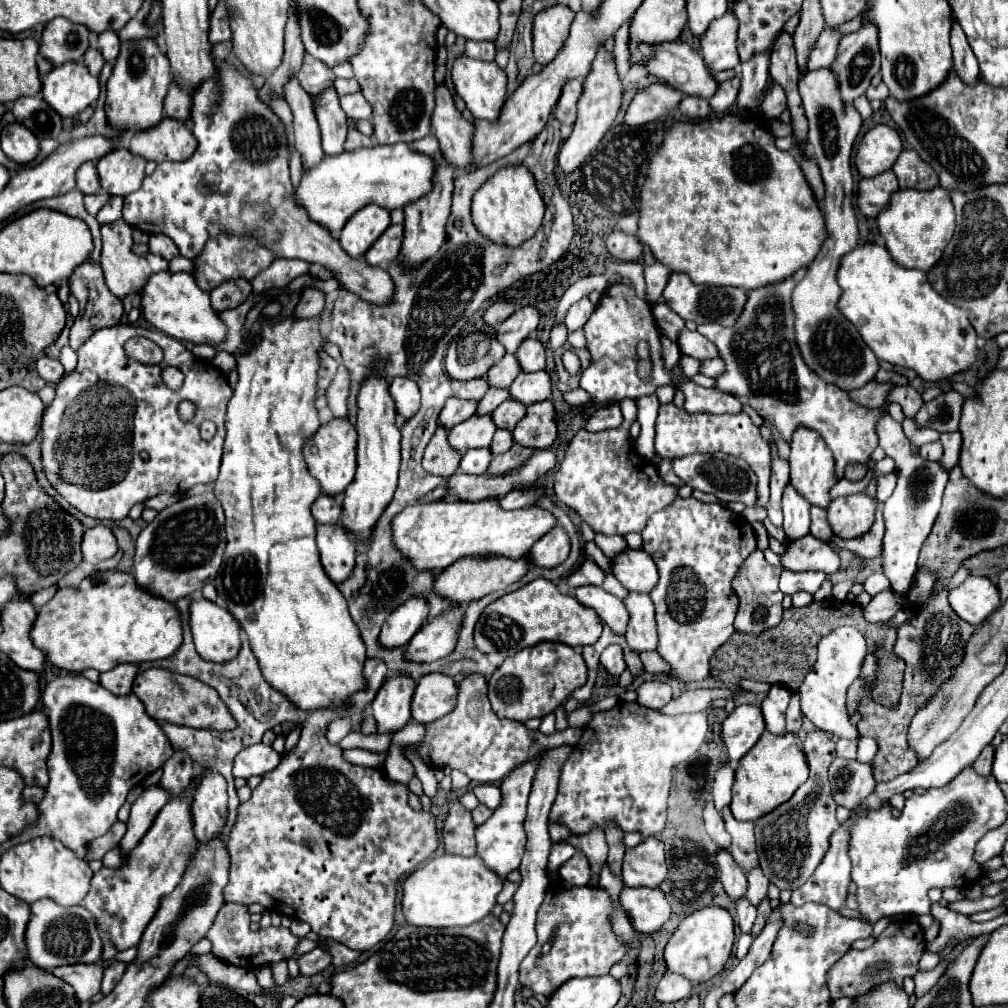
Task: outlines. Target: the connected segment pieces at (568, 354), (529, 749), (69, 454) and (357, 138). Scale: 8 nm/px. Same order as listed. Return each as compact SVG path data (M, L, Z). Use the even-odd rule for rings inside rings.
M565 348L565 350L563 350L561 360L563 360L563 368L565 368L569 374L577 374L577 372L581 370L579 358L577 358L577 354L575 354L575 350L573 350L573 348Z
M467 674L461 676L457 682L457 706L453 712L443 716L441 720L435 720L433 724L425 726L425 736L419 744L405 744L401 746L401 752L409 748L415 752L427 766L445 768L447 764L455 770L465 772L471 780L487 784L487 782L499 782L503 780L511 770L517 766L533 760L541 752L549 748L557 748L561 744L575 746L581 738L581 728L565 728L555 730L553 734L543 734L539 730L529 730L521 722L503 720L497 718L491 710L491 704L487 700L487 680L481 674Z
M115 324L111 328L97 330L79 350L77 368L57 384L55 400L45 408L41 432L41 462L49 484L81 514L97 520L123 520L133 504L153 498L161 492L183 492L195 484L205 484L217 480L223 440L225 440L225 410L227 402L233 396L233 390L227 384L227 376L215 368L211 362L193 356L181 342L161 334L159 330L145 330L133 324ZM133 336L145 336L159 344L165 352L163 362L149 366L141 364L125 354L125 342ZM163 366L177 366L185 376L181 390L169 390L161 380ZM181 400L193 400L197 404L197 414L191 422L183 422L177 416L177 404ZM203 420L213 420L217 424L217 434L211 440L199 436L199 424ZM141 452L149 452L149 462L141 460Z
M349 130L349 134L347 134L347 142L345 142L345 150L351 152L351 150L363 148L363 146L373 146L373 140L367 138L365 134L361 134L359 130Z

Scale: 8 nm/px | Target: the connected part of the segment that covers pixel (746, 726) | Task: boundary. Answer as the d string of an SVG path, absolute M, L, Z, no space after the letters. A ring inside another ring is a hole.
M741 704L723 722L723 742L729 750L729 762L739 762L765 732L765 720L759 706Z

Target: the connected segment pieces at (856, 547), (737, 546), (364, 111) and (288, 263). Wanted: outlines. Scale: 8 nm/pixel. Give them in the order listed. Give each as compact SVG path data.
M877 512L875 516L875 524L871 526L871 530L859 538L853 538L853 540L841 540L835 536L835 546L839 548L847 548L851 550L853 554L865 558L865 560L873 560L877 556L881 556L881 546L883 546L883 532L885 532L885 526L883 526L883 516L881 512Z
M679 498L665 510L653 514L643 530L643 550L659 568L659 584L651 594L657 612L659 646L657 652L671 664L673 676L685 682L701 682L709 674L709 660L713 652L735 632L733 620L739 610L739 598L733 592L733 578L745 558L757 550L757 536L749 522L733 514L721 504L705 504L691 498Z
M347 94L347 96L341 96L339 100L341 100L343 112L349 118L355 118L355 120L371 120L373 110L371 110L369 102L363 98L363 94Z
M277 258L273 260L273 266L265 268L257 278L253 278L251 282L253 292L263 292L269 288L285 288L293 278L307 274L307 270L309 270L307 262Z

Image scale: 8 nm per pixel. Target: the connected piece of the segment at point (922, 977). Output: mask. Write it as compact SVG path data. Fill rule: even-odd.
M941 958L941 962L939 962L933 970L919 970L919 972L913 976L913 980L915 980L915 996L917 996L917 998L923 996L923 994L939 980L939 976L941 976L945 970L947 970L947 960L945 960L945 958Z

